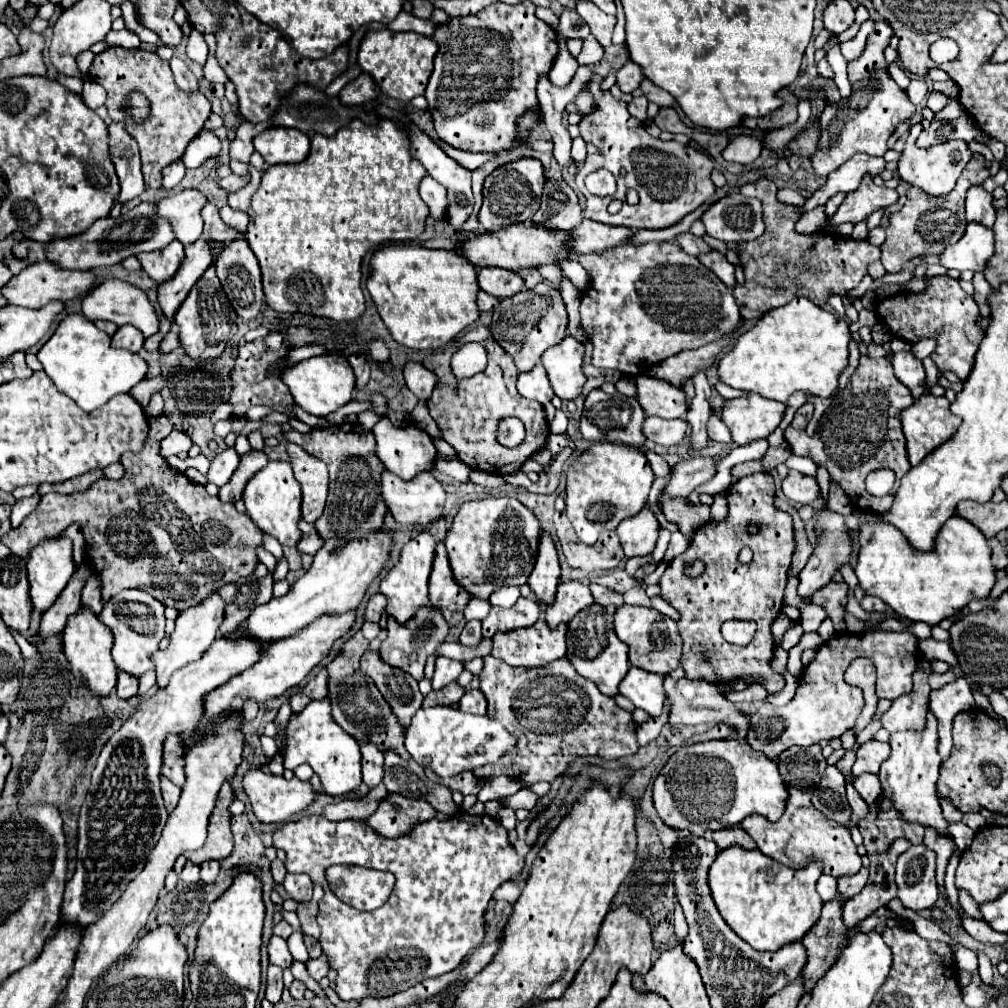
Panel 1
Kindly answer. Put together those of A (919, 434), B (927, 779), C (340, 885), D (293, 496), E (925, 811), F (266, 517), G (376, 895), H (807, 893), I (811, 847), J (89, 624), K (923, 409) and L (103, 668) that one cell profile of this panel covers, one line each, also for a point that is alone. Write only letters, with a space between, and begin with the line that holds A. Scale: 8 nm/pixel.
A K
B E
C G
D F
H
I
J L

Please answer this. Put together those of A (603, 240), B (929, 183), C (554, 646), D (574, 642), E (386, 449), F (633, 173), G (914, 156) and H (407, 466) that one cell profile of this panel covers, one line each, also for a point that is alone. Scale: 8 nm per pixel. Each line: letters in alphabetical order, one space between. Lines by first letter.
A
B G
C
D
E H
F

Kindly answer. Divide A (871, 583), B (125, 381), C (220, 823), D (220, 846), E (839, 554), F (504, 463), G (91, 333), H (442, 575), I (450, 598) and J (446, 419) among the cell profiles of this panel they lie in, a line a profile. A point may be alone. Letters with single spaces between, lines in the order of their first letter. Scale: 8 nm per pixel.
A
B G
C D
E
F J
H I

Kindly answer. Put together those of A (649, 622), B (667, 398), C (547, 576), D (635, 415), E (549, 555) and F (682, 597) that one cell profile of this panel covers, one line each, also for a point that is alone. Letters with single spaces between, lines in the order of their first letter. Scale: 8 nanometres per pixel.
A
B
C E
D
F

